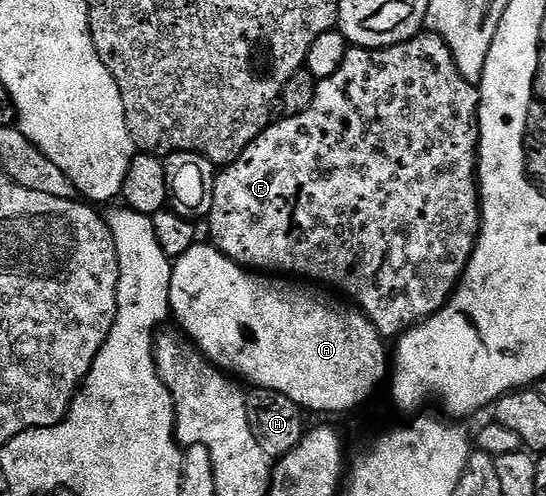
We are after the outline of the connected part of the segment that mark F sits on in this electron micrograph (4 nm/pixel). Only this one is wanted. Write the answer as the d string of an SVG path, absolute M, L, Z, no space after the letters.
M419 33L407 43L398 43L394 47L371 49L351 46L340 69L332 73L332 77L317 80L314 100L312 105L308 105L308 109L304 109L304 113L279 118L279 123L278 120L271 122L260 133L260 137L256 137L256 141L249 143L244 153L236 157L236 161L225 164L215 174L212 209L208 216L209 242L241 267L257 269L262 273L285 273L318 285L331 283L332 286L339 287L343 296L351 295L346 297L352 300L353 306L362 314L369 317L383 340L397 340L405 331L409 331L417 323L423 323L445 307L466 271L474 246L478 244L478 233L482 229L477 176L479 102L479 88L460 77L460 69L456 69L456 61L439 35Z

